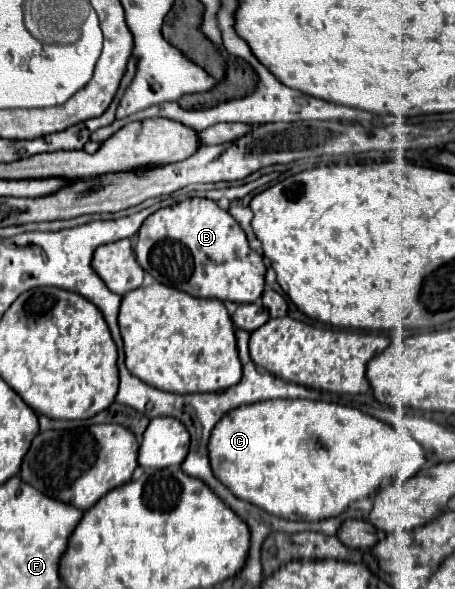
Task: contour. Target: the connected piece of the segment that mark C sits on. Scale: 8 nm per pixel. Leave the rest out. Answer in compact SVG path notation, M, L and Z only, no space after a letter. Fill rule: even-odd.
M265 400L265 402L255 402L255 404L245 404L245 406L239 406L235 408L233 412L229 410L213 428L211 432L211 438L209 438L209 444L207 444L207 450L209 450L209 464L211 464L211 470L213 474L219 478L219 482L223 486L227 486L237 498L249 502L249 504L255 504L257 508L273 514L273 516L281 516L285 520L323 520L323 518L331 518L331 516L337 516L341 514L343 510L347 510L347 506L355 500L361 500L361 498L369 498L373 492L377 492L379 486L383 486L383 482L387 480L407 480L407 476L413 476L413 472L421 470L425 466L425 452L421 448L421 444L417 440L413 440L413 436L409 434L409 430L395 430L393 426L369 416L369 414L363 414L359 412L357 408L349 408L349 406L341 406L341 404L333 404L333 402L315 402L315 400ZM309 442L321 442L321 448L319 450L313 450L313 444Z

